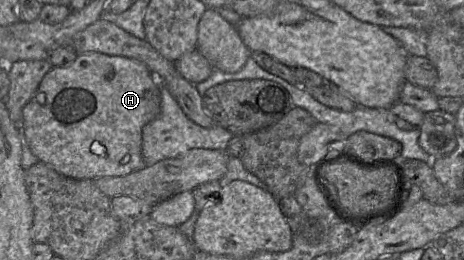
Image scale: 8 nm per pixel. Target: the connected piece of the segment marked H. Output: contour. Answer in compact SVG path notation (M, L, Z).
M100 52L79 54L68 67L52 67L35 96L23 108L22 139L38 161L72 179L120 177L146 167L142 156L143 127L161 111L158 78L137 60Z

